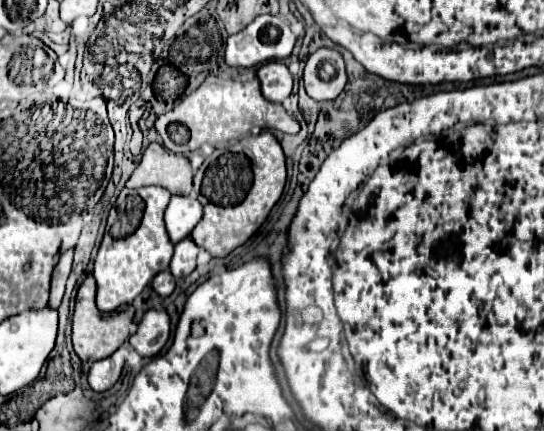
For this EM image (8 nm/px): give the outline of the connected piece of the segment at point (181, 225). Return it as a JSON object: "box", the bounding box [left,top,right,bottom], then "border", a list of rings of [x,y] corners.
{"box":[165,197,203,243],"border":[[[171,197],[171,203],[165,211],[165,225],[167,233],[173,243],[179,243],[185,239],[193,227],[201,221],[203,207],[193,197]]]}

